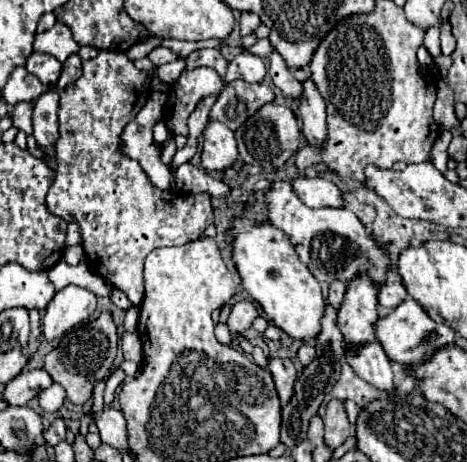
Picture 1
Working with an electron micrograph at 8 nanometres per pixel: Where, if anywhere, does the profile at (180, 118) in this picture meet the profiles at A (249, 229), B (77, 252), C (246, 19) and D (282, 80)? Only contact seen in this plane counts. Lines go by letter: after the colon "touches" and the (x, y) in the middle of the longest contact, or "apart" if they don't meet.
A: apart
B: apart
C: apart
D: apart

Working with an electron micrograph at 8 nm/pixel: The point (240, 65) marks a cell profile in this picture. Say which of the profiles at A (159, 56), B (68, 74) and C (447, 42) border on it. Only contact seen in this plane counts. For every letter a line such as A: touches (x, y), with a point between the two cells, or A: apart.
A: apart
B: apart
C: apart

